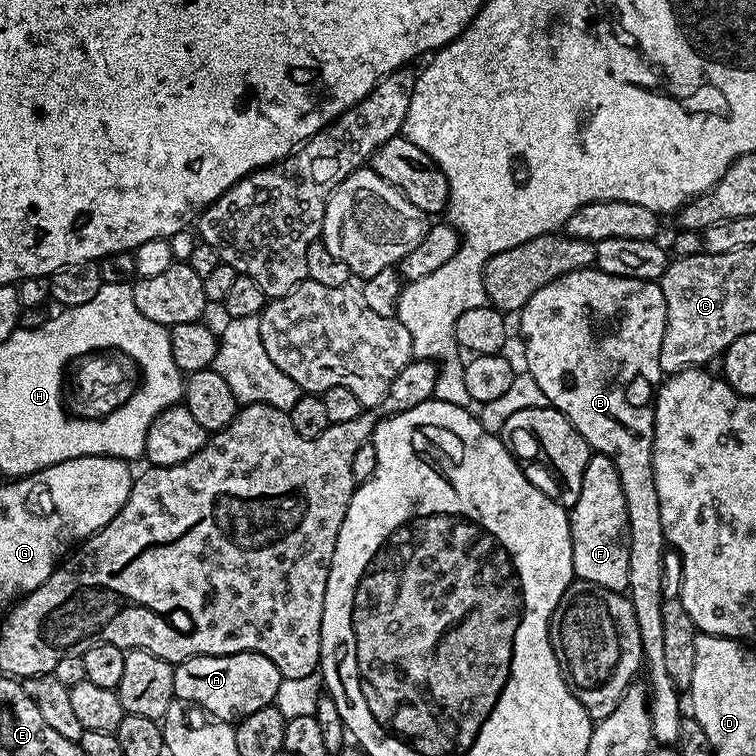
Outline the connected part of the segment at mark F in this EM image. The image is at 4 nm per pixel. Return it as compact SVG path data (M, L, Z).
M593 454L588 460L586 474L582 474L582 490L578 494L578 502L570 510L570 534L572 535L572 570L577 580L594 582L594 586L602 586L606 590L627 593L630 578L630 522L626 518L626 494L622 494L622 478L618 478L618 470L609 456Z

